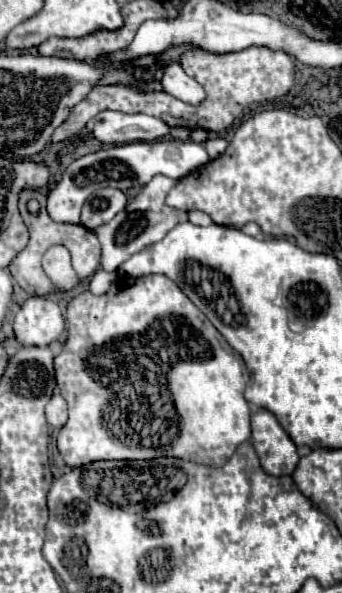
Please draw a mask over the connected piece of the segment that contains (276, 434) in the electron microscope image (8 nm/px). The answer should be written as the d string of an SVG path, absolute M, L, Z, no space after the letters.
M268 410L252 414L252 446L262 468L272 476L290 476L300 460L294 442Z

